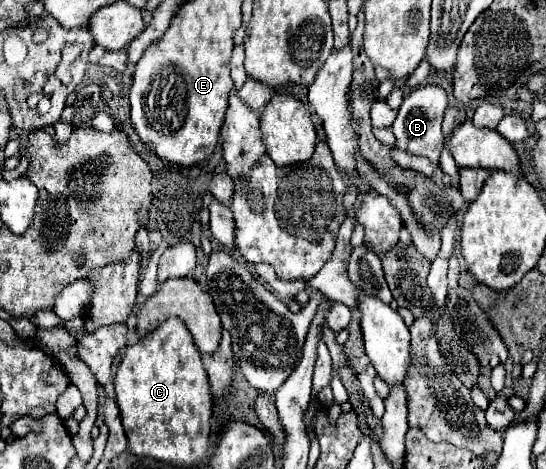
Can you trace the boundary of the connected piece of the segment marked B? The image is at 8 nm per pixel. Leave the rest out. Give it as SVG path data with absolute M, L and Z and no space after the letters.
M424 85L414 89L400 105L398 109L398 117L392 125L392 131L396 135L396 149L408 151L412 155L420 155L420 157L428 157L430 161L438 163L440 151L444 147L444 135L442 135L442 115L444 109L448 105L448 97L446 91L440 85Z

